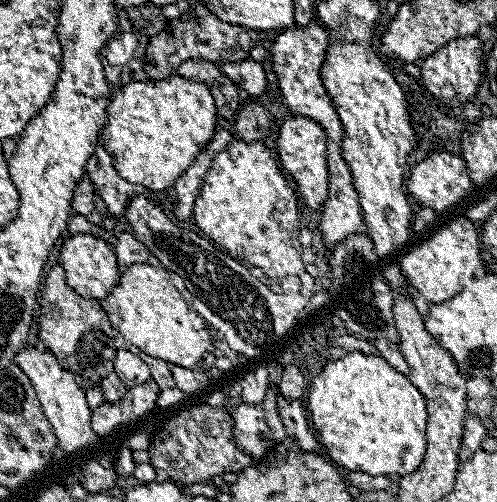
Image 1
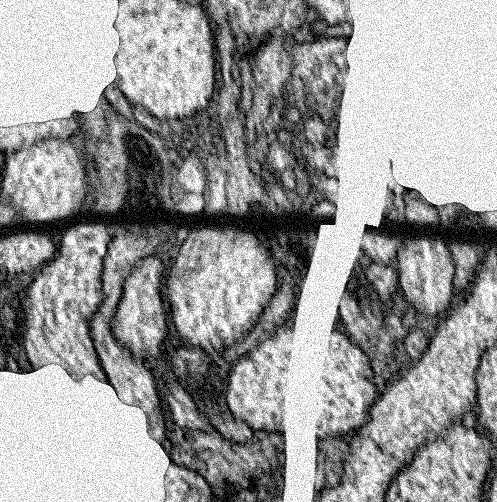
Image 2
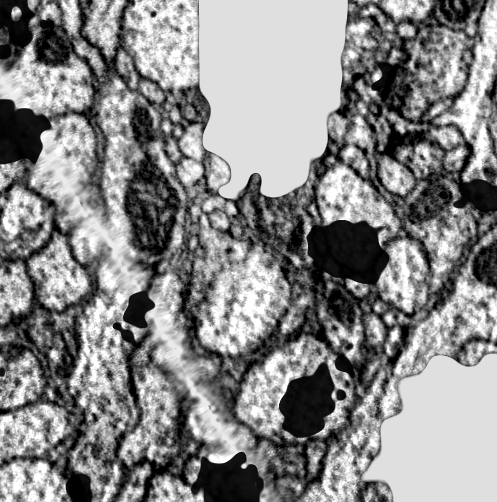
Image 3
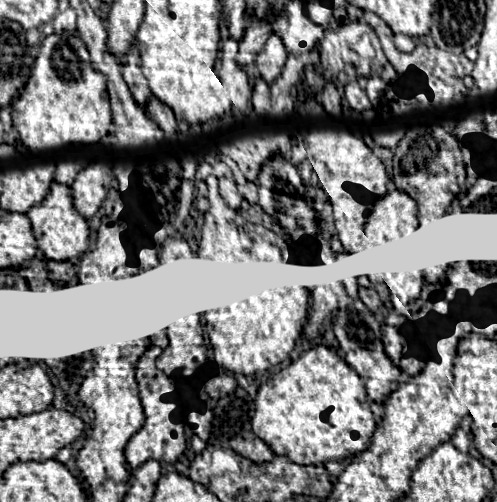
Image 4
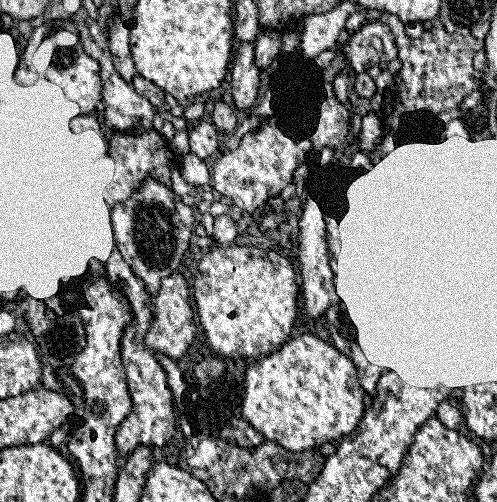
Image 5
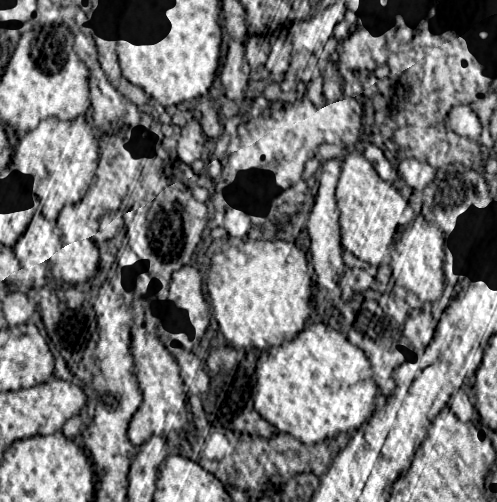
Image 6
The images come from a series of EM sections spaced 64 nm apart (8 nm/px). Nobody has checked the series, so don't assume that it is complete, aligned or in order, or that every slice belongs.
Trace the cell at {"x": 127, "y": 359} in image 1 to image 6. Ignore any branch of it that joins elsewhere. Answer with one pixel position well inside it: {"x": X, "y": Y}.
{"x": 419, "y": 173}

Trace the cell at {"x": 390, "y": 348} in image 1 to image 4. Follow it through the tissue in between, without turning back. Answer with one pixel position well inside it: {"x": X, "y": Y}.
{"x": 133, "y": 75}

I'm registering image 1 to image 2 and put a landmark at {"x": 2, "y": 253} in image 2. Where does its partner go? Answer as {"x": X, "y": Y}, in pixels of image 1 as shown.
{"x": 458, "y": 177}

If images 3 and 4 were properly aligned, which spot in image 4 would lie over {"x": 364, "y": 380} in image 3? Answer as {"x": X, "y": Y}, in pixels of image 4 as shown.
{"x": 380, "y": 404}

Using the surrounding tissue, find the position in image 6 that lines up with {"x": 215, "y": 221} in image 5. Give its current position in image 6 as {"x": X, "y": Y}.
{"x": 227, "y": 214}

